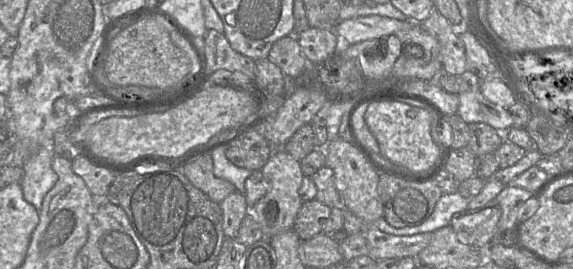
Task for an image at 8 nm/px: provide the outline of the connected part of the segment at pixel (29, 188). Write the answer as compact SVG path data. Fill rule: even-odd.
M51 142L42 145L24 164L24 176L21 187L24 199L40 211L45 195L58 181L58 175L52 168Z

